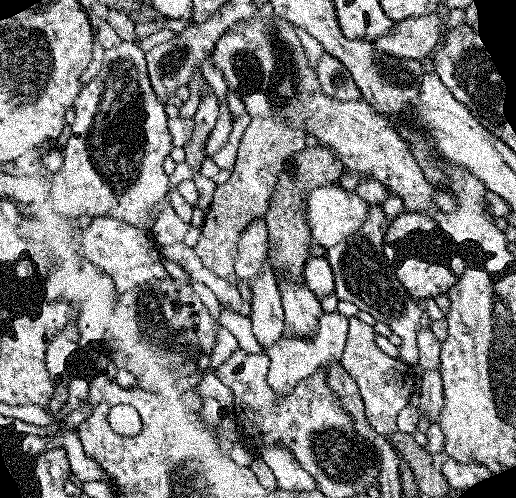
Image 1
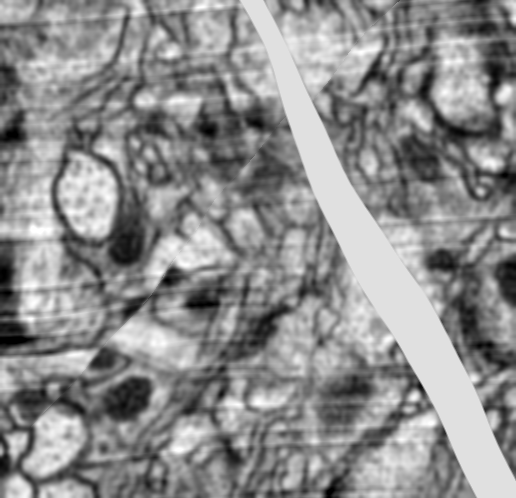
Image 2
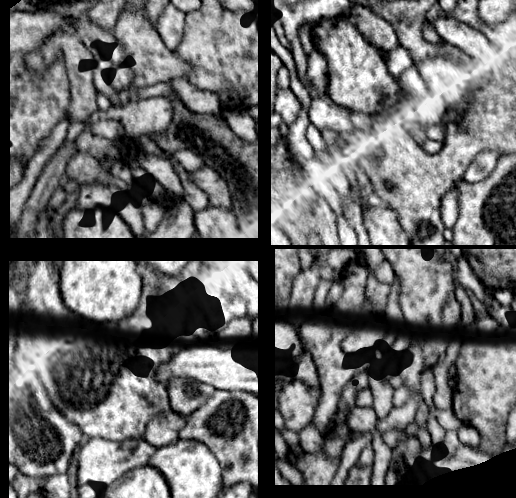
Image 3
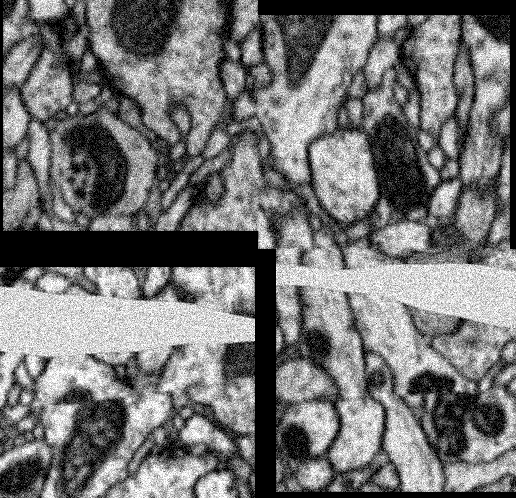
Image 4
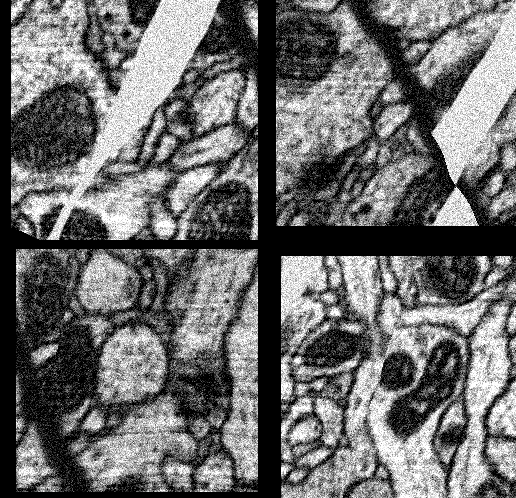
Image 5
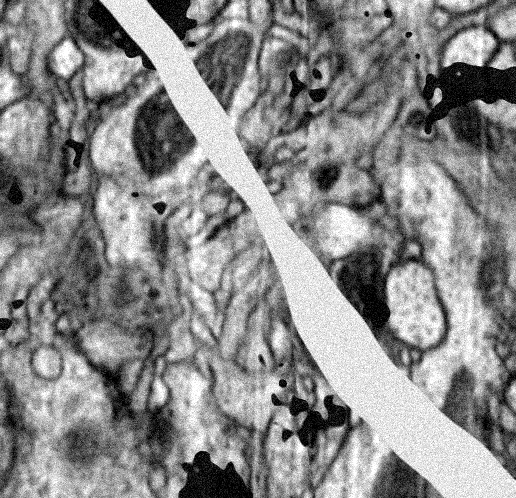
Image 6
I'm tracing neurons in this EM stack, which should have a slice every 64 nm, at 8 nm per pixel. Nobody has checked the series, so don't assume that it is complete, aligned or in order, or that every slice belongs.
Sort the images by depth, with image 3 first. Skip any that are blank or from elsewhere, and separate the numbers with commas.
3, 2, 6, 1, 4, 5

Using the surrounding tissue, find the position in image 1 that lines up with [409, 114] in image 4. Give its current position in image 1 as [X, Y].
[385, 332]

